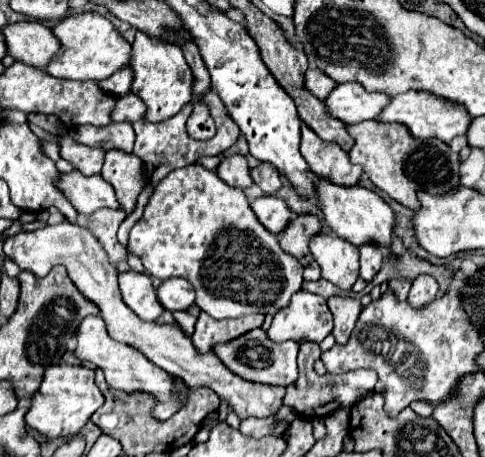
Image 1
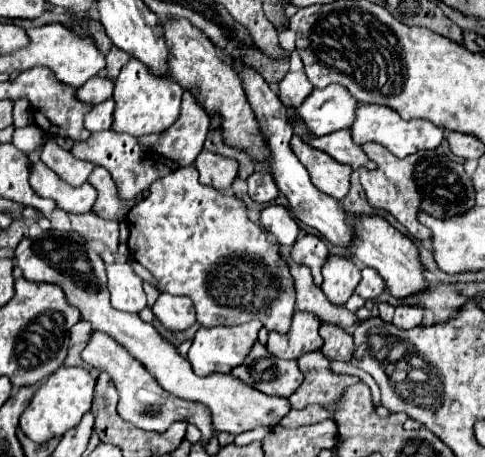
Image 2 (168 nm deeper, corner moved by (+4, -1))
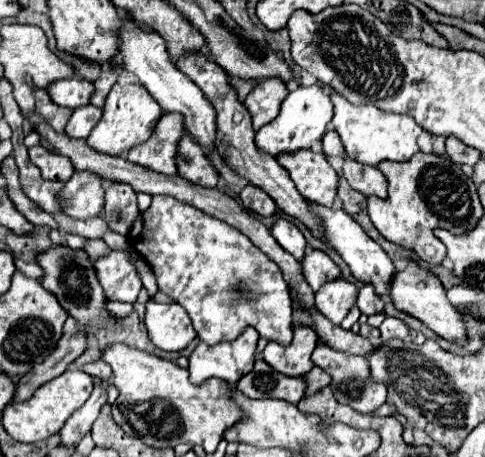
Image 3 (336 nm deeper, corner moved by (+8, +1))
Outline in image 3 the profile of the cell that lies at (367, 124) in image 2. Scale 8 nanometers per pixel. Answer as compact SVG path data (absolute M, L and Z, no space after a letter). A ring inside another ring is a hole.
M332 93L334 105L334 119L332 127L338 131L344 149L350 159L364 163L364 165L378 165L380 161L408 161L412 155L420 151L418 137L422 135L422 127L412 121L408 115L384 113L376 109L376 105L352 105L348 99Z

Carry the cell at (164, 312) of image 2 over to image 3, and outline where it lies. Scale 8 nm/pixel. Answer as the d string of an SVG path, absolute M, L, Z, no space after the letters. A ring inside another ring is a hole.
M150 299L146 305L146 329L148 329L148 337L152 339L152 343L164 351L182 351L196 337L196 331L192 329L192 321L188 313L178 303L164 305L164 303L156 303Z

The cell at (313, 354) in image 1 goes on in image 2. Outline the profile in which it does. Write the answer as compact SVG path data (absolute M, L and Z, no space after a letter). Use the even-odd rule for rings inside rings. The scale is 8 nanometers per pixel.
M312 351L308 355L302 355L298 359L298 367L304 371L304 383L302 387L290 397L292 407L304 409L308 403L318 405L332 405L336 399L340 399L342 391L354 383L358 383L352 375L336 375L330 369L330 361L320 355L320 351Z

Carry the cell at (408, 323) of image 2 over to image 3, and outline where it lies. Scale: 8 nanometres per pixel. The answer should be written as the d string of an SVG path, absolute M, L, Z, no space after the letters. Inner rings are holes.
M386 317L384 323L380 325L380 333L382 333L382 341L394 339L394 337L396 339L406 339L408 333L410 333L410 329L408 329L408 325L402 319L398 319L398 317Z

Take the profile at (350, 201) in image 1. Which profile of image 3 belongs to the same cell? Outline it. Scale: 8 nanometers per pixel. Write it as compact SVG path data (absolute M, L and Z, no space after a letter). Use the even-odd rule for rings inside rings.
M414 259L406 261L406 267L402 271L396 271L390 281L390 299L396 309L414 315L422 323L426 323L432 331L442 335L448 341L462 343L464 341L464 323L456 307L452 307L446 299L446 289L442 287L440 279L432 275L428 269L420 267Z

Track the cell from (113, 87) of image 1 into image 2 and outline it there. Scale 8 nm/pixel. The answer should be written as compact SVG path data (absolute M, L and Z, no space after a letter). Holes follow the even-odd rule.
M92 77L82 87L78 87L76 97L82 103L98 105L98 103L110 99L112 91L114 91L114 81L112 79L108 79L108 77Z

